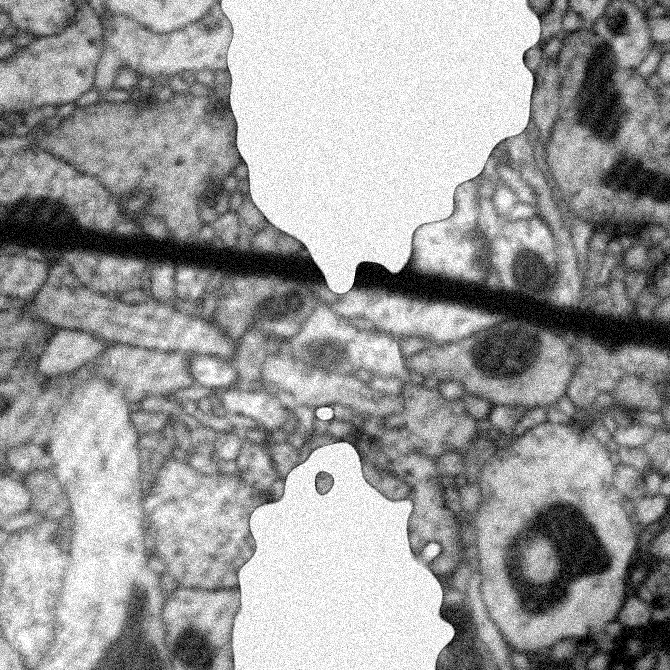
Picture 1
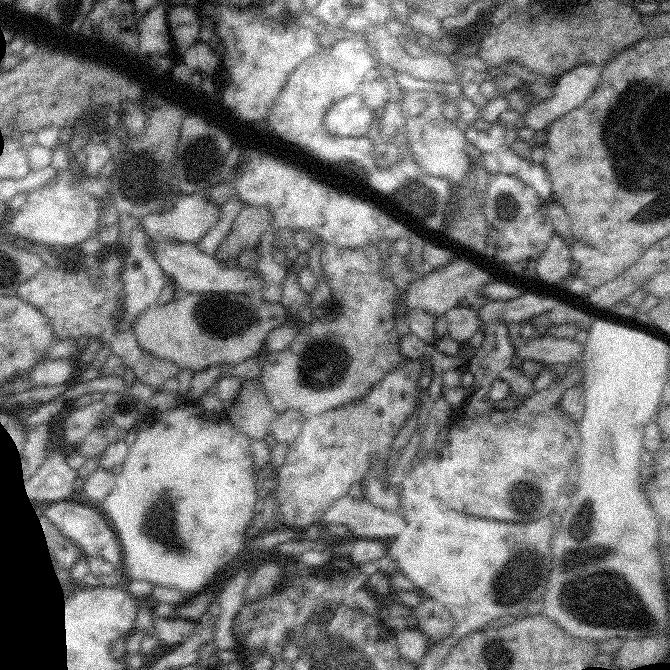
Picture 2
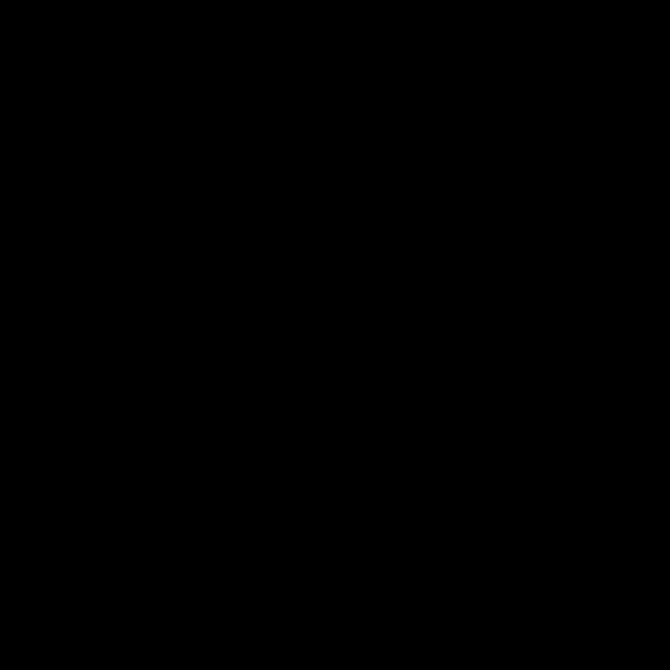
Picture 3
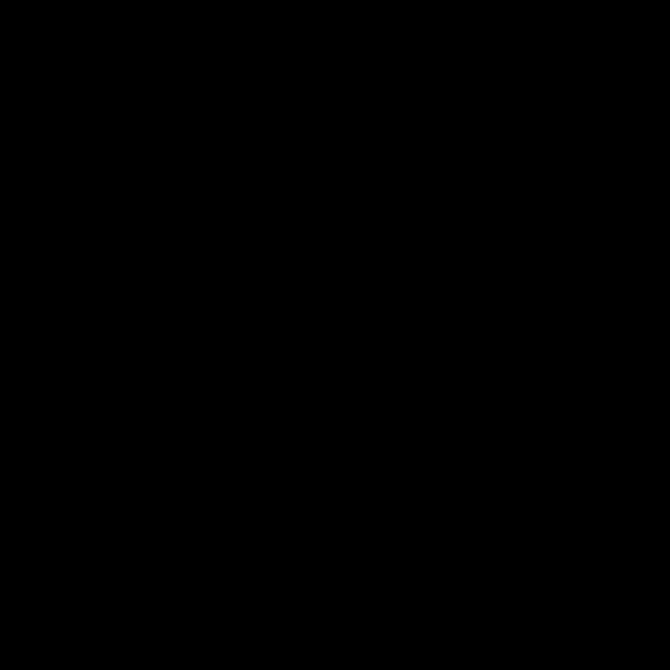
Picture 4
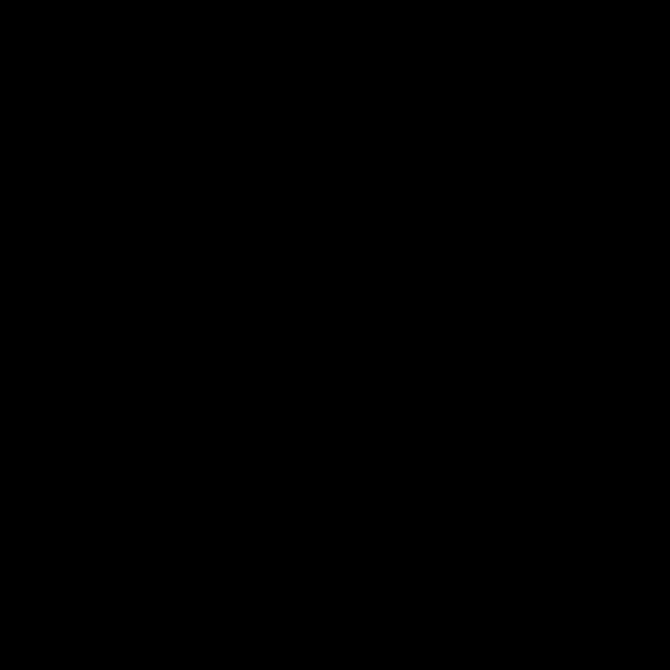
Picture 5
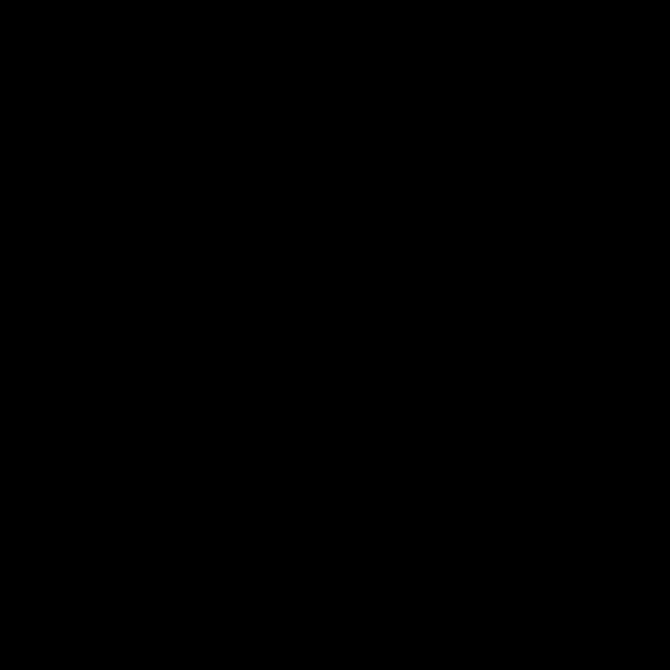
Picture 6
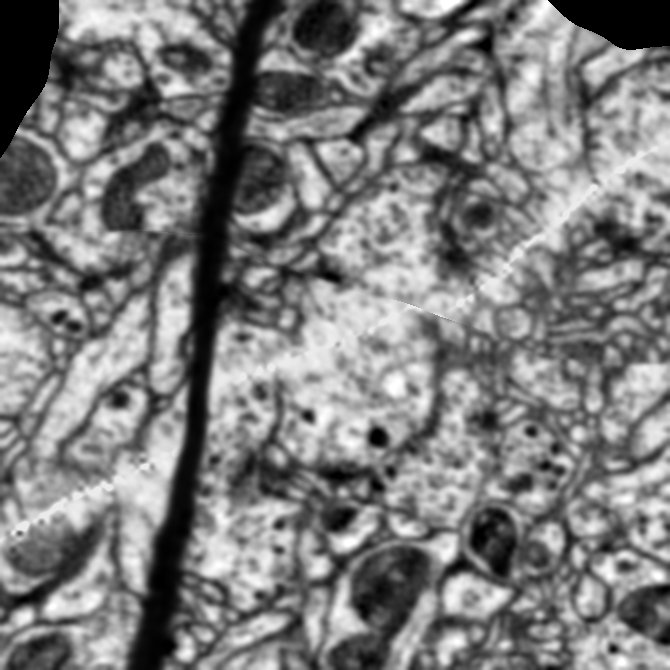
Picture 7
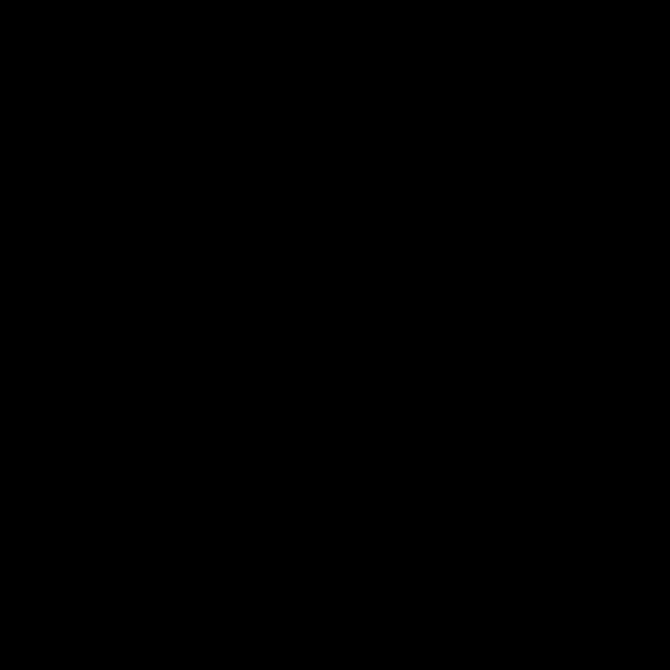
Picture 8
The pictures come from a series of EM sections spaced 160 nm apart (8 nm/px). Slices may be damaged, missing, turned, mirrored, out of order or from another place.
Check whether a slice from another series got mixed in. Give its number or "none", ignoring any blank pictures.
7

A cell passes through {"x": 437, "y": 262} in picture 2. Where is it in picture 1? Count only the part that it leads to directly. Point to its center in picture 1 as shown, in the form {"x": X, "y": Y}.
{"x": 251, "y": 297}

